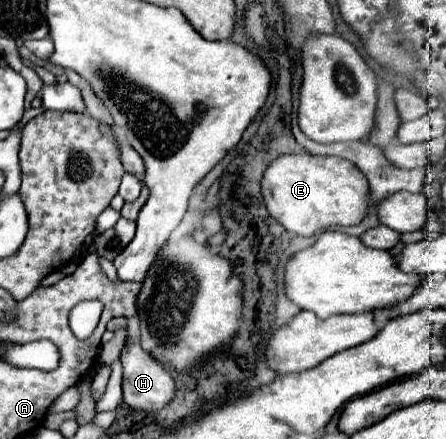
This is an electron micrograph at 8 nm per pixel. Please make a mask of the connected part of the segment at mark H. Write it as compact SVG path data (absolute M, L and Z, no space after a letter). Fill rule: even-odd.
M137 341L127 343L121 353L123 363L123 401L133 411L145 411L145 413L157 413L175 397L175 379L169 375L169 371L163 369L161 363L157 363L149 353L145 353Z

